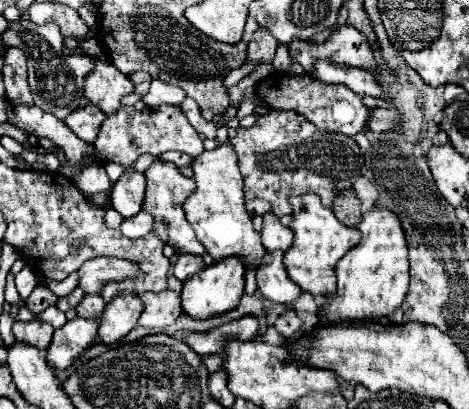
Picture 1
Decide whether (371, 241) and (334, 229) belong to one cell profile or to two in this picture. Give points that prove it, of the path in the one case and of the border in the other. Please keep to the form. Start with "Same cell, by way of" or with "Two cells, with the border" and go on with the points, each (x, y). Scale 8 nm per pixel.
Two cells, with the border (340, 260), (342, 256), (345, 256), (354, 248), (355, 243), (360, 241), (361, 232), (358, 230), (357, 225), (362, 221), (363, 215)

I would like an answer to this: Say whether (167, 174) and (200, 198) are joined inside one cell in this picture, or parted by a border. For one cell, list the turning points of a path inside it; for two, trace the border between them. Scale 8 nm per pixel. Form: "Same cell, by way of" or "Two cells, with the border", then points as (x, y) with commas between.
Two cells, with the border (192, 178), (196, 183), (196, 187), (194, 192), (186, 198), (183, 207), (186, 218), (198, 238)

